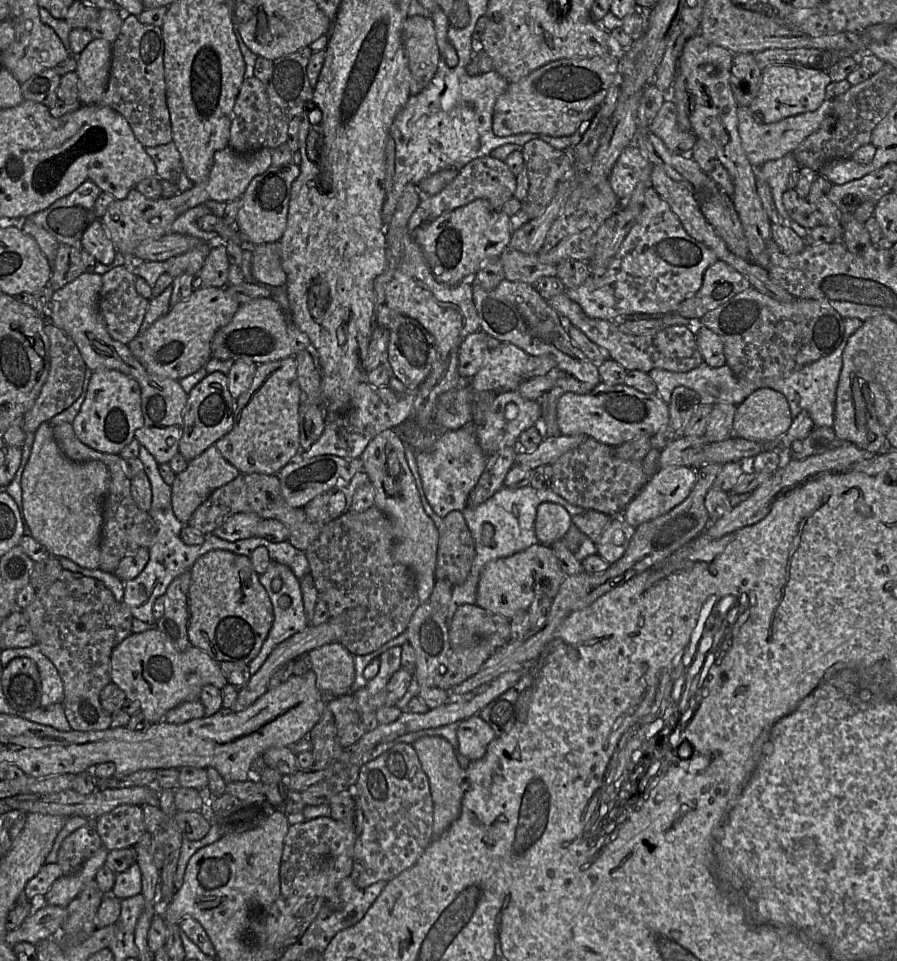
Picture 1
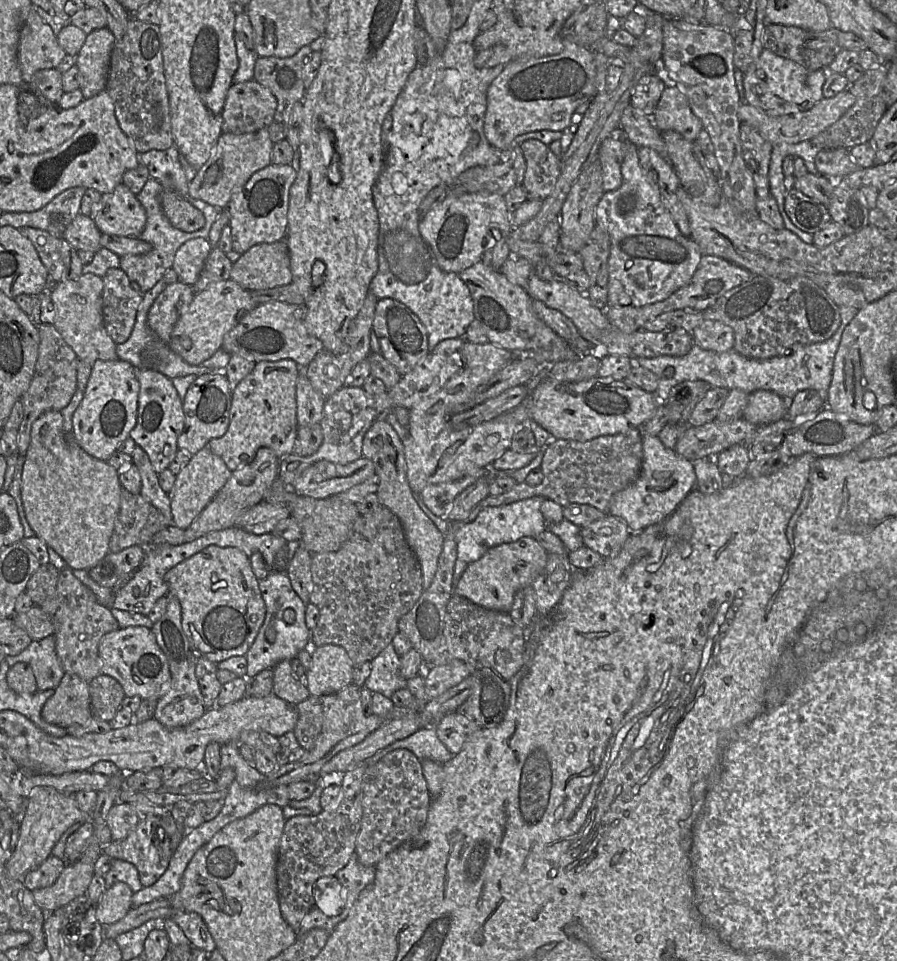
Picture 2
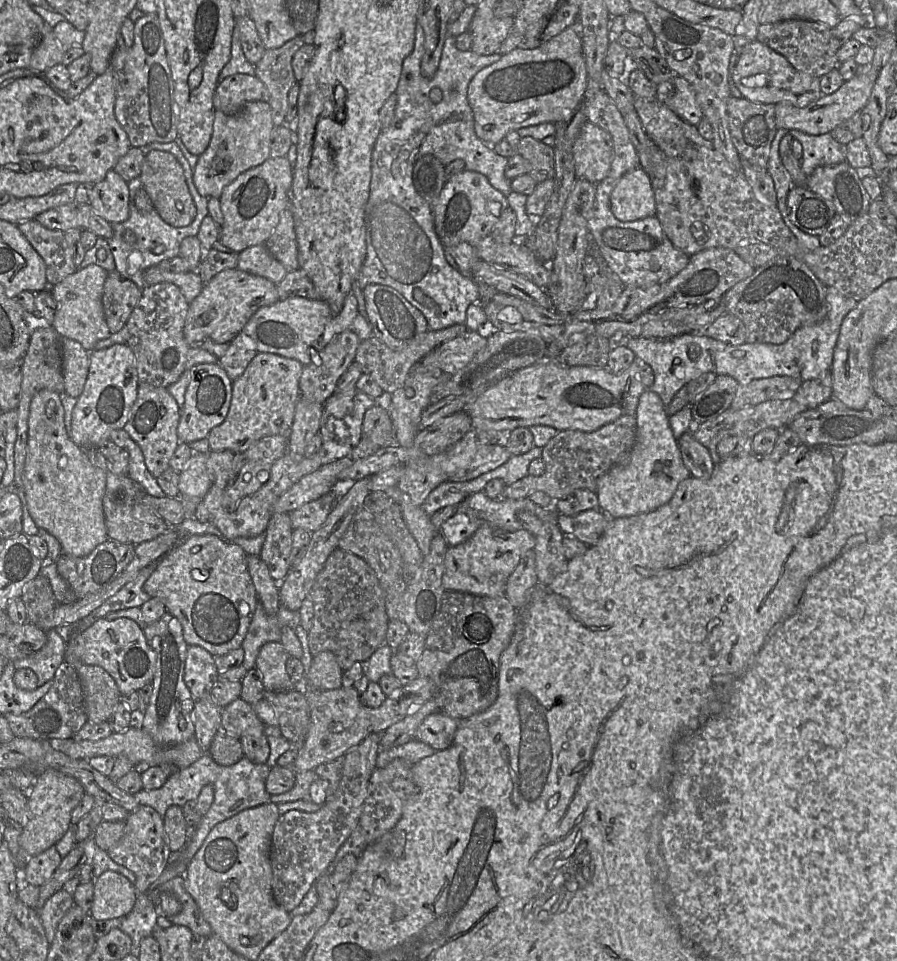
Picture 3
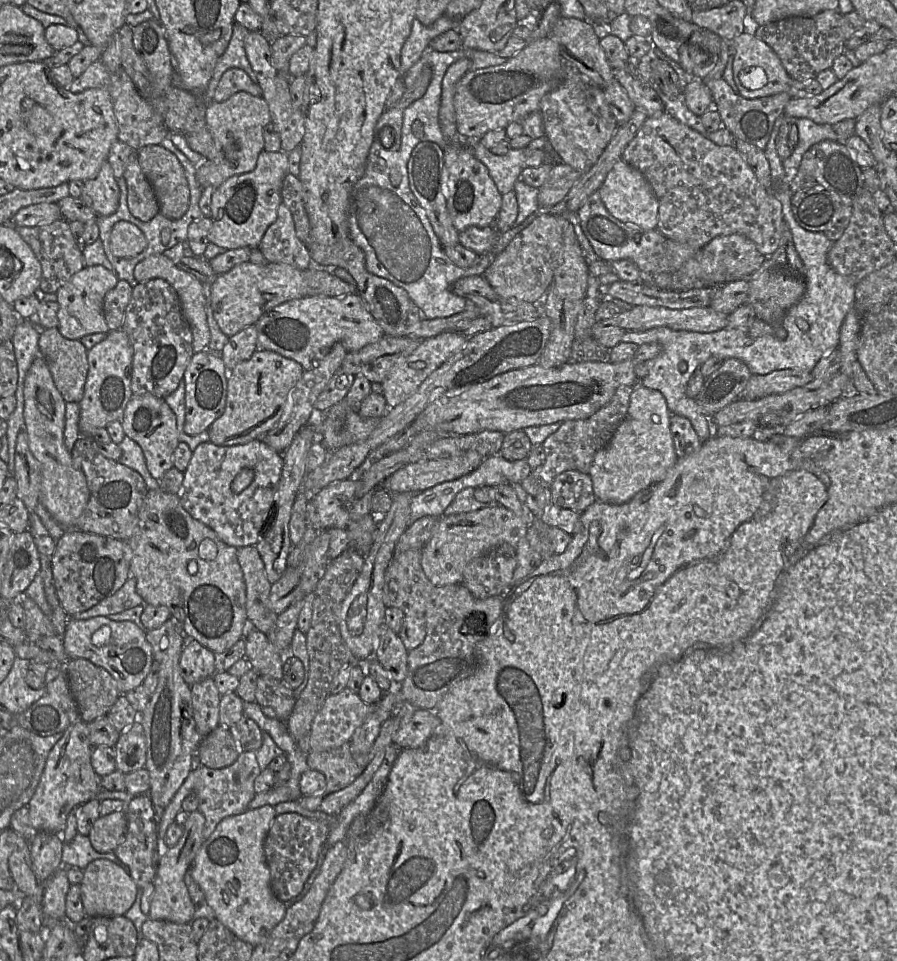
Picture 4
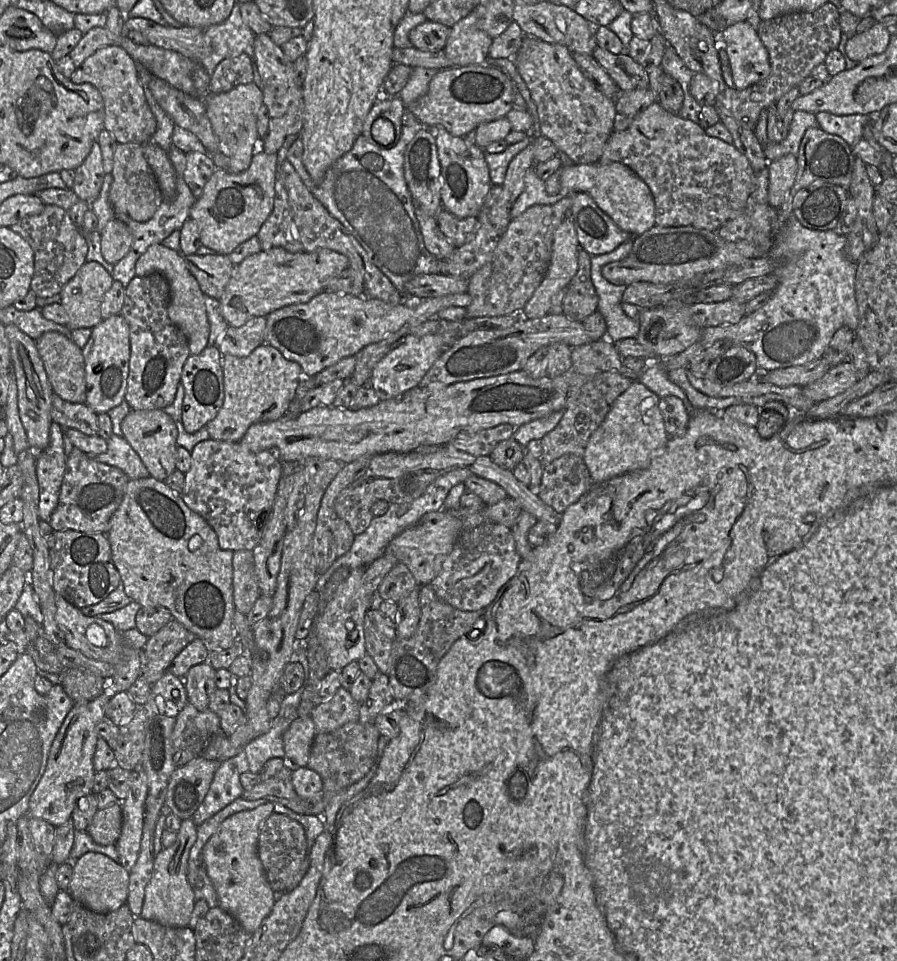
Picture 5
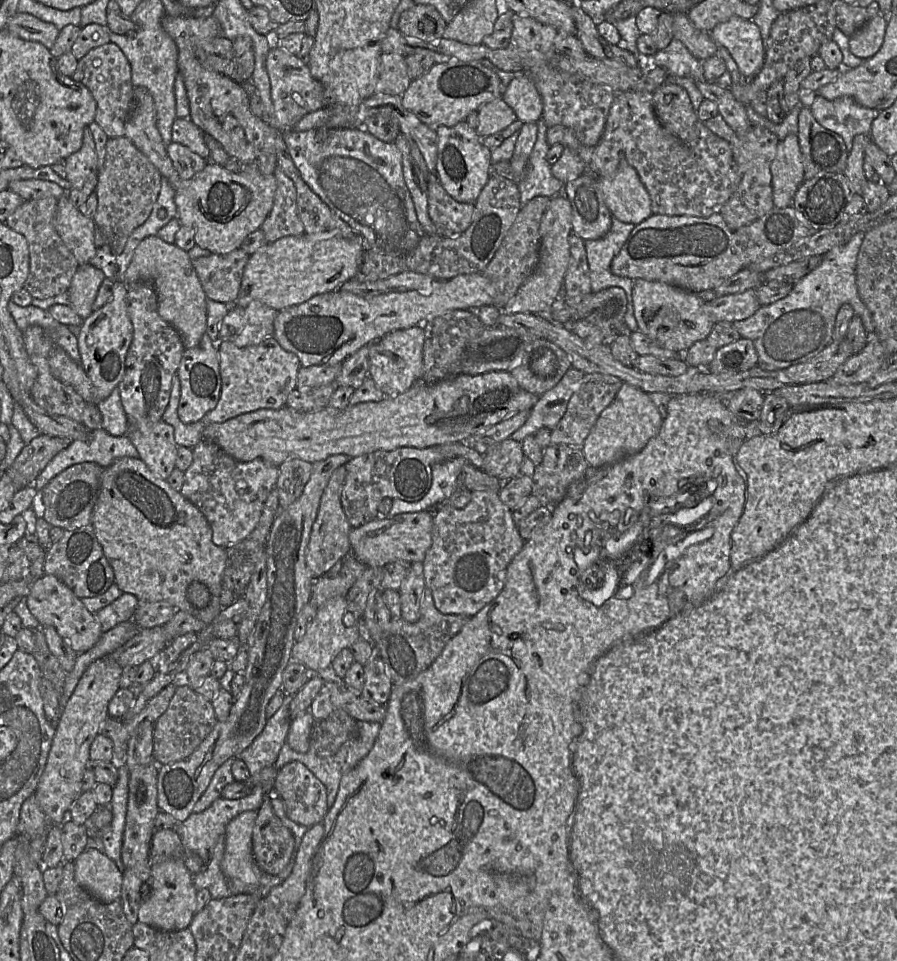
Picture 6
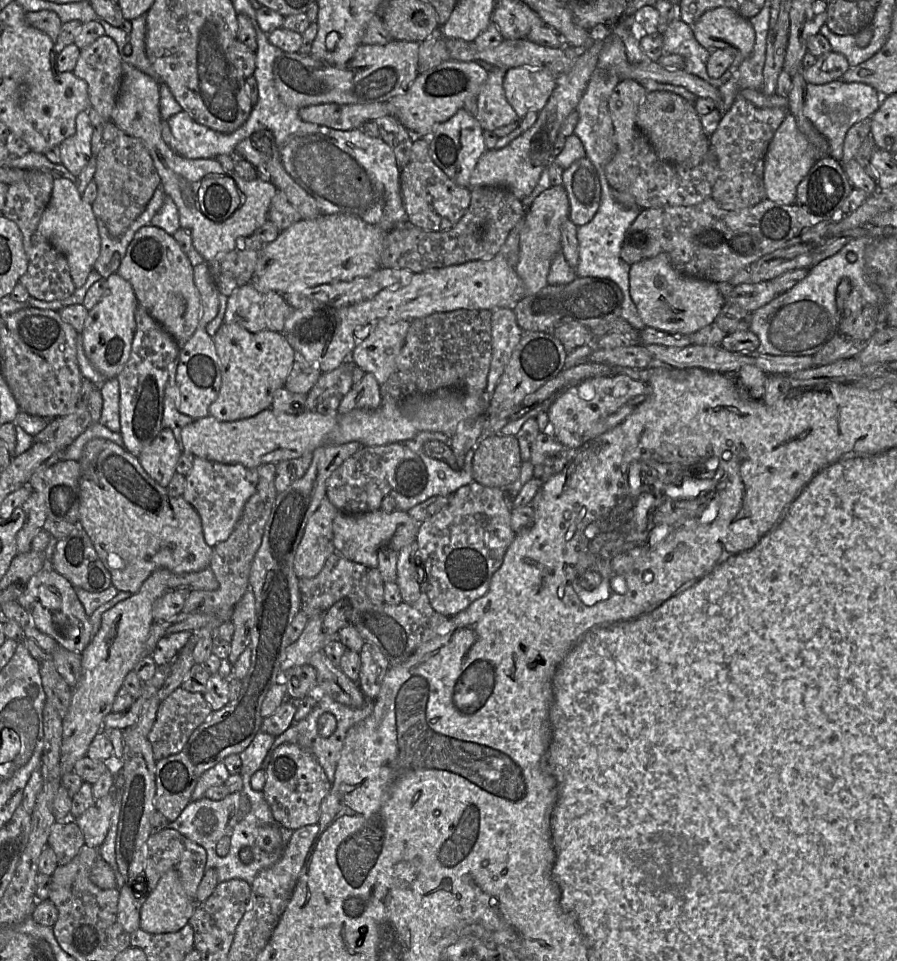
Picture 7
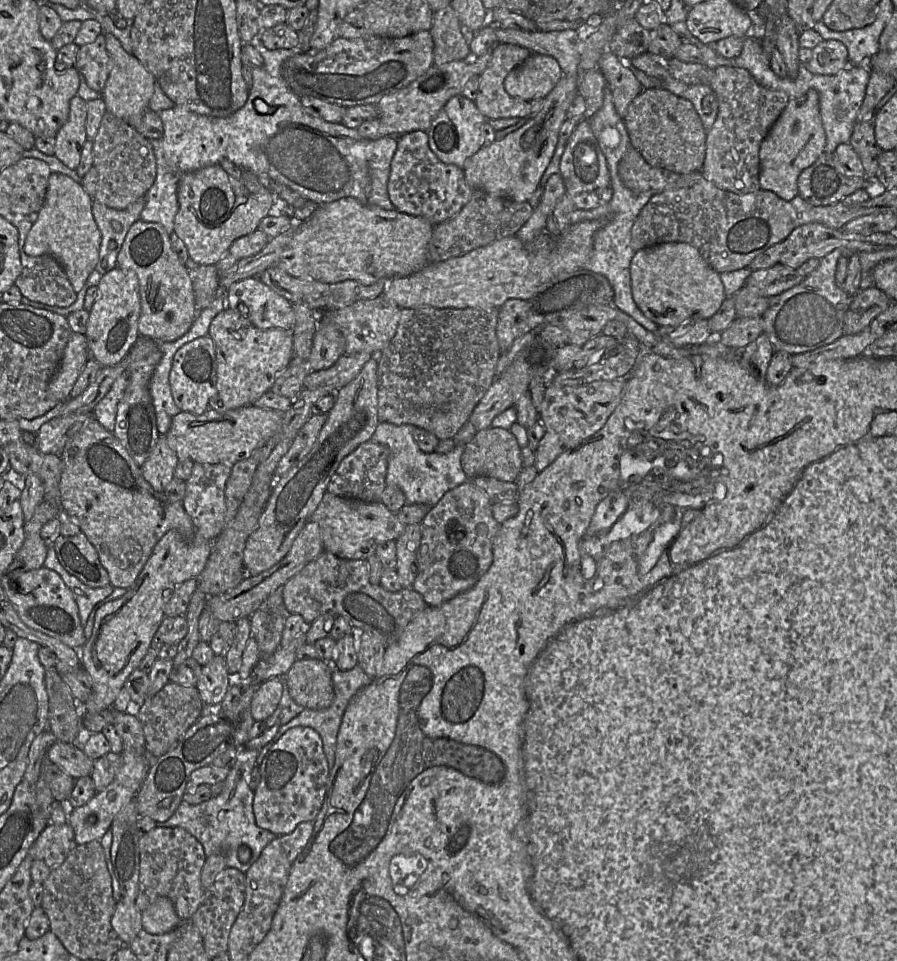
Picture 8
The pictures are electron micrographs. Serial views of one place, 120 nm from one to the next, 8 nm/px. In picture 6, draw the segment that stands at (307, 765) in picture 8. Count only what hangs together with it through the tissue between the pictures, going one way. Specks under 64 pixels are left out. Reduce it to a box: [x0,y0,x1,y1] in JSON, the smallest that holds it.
[273,761,328,827]

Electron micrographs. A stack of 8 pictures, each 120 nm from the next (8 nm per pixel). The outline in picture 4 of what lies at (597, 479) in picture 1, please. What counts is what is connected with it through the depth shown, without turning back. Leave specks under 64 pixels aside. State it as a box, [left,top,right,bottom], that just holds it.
[529,386,633,489]

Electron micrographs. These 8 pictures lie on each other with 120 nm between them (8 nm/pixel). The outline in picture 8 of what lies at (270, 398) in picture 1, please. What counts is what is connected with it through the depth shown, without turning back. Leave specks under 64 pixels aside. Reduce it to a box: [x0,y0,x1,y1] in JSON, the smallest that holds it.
[208,308,294,412]

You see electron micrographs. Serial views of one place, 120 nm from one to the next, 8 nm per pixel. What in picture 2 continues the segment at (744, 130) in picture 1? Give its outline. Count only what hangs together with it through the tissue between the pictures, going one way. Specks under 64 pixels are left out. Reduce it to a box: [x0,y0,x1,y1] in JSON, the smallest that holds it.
[738,89,855,146]

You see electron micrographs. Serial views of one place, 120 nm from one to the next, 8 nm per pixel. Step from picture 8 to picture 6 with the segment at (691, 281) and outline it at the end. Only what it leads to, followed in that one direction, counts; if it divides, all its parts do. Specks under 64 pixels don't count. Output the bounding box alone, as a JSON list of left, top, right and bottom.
[632,280,715,356]

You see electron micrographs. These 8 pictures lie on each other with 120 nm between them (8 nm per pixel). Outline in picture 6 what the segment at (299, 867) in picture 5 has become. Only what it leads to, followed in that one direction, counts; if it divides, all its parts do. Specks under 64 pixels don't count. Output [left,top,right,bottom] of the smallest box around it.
[252,795,294,875]

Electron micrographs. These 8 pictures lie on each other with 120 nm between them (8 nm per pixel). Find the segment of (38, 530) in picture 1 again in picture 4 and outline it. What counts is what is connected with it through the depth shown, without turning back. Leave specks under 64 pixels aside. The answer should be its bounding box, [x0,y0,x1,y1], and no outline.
[23,355,90,530]

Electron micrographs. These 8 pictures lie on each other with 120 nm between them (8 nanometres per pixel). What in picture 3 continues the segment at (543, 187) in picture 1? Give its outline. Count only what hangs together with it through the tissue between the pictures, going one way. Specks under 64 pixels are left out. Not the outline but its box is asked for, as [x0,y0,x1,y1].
[517,137,555,183]

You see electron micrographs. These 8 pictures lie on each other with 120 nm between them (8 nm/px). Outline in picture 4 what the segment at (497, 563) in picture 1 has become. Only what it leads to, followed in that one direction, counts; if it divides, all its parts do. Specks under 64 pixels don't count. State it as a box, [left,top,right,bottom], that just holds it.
[421,504,527,587]

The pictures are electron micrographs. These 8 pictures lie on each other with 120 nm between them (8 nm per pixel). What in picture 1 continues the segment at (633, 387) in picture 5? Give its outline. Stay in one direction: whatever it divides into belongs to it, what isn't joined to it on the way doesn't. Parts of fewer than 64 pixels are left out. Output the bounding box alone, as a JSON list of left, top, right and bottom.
[621,466,697,529]

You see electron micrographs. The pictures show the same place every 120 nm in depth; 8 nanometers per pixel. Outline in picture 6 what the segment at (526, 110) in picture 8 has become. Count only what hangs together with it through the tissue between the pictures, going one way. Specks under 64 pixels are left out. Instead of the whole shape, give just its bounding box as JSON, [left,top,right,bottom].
[477,96,517,138]

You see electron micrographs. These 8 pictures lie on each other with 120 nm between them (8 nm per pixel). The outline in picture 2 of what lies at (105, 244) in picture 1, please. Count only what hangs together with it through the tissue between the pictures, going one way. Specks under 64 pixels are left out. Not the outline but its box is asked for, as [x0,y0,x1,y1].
[62,214,102,253]

